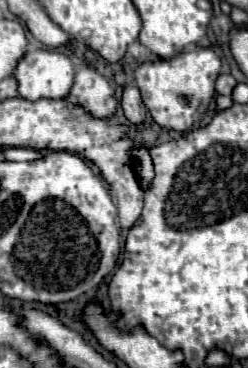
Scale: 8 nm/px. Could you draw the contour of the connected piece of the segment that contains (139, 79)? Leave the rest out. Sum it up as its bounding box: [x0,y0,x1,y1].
[135,48,221,132]

